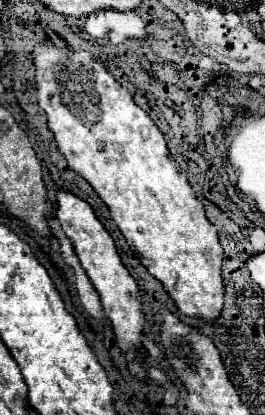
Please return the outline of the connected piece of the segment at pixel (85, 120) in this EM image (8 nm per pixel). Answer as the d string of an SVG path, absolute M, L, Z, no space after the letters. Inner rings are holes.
M51 33L45 41L35 43L31 59L37 69L35 81L39 107L47 113L47 125L53 131L57 147L65 155L69 167L91 183L109 207L111 219L117 223L127 243L137 249L143 259L141 263L163 283L179 311L183 315L203 317L205 321L219 317L223 307L223 249L217 239L217 229L207 221L205 209L195 197L187 177L177 171L159 127L133 101L133 95L113 79L99 59L87 51L71 49L57 33Z

